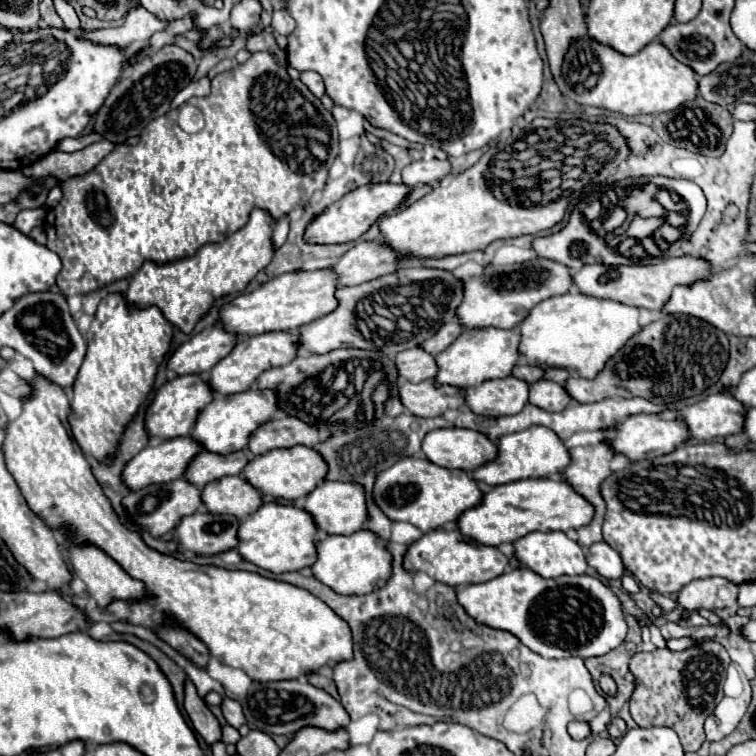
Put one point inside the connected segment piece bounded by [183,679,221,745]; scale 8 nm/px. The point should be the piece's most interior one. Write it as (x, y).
(202, 719)

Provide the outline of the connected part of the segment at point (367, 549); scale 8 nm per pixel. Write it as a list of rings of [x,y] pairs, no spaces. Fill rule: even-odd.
[[[363,529],[355,535],[321,535],[317,541],[319,559],[311,567],[313,575],[341,595],[365,595],[383,587],[391,575],[393,555],[387,545],[371,531]]]

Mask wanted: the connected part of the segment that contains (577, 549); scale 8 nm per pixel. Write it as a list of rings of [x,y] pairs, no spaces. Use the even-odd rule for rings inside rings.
[[[563,531],[529,533],[515,541],[515,557],[523,567],[549,577],[559,575],[583,575],[587,571],[587,559],[581,545],[569,539]]]

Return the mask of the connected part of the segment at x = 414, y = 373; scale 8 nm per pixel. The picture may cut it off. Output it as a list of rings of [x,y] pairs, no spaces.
[[[421,347],[401,351],[397,357],[397,367],[399,367],[399,375],[411,383],[421,383],[425,379],[433,379],[439,373],[435,355],[427,353]]]

